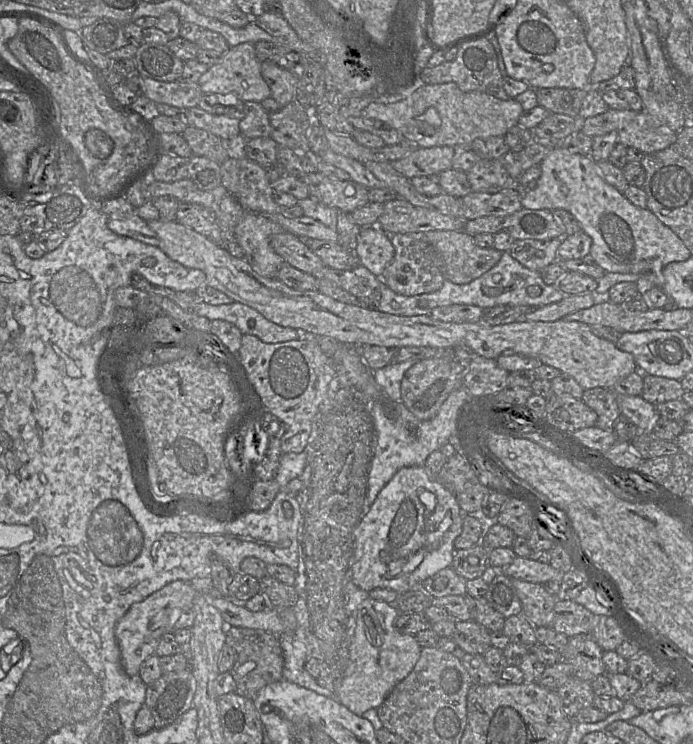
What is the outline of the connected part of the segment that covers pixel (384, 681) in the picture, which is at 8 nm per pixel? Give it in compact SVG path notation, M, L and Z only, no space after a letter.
M369 596L359 605L356 619L350 618L349 664L336 685L334 697L357 716L362 716L369 709L377 709L395 686L411 673L420 658L422 648L415 635L403 634L394 626L399 614L394 604L378 601Z

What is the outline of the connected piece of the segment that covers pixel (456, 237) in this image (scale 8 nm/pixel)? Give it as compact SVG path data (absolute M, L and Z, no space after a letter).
M427 231L428 241L442 260L445 280L456 284L468 284L480 277L501 259L502 252L492 248L481 248L474 243L473 236L461 231Z

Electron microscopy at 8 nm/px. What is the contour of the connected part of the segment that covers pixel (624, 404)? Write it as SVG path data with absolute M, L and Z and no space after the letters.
M616 394L620 414L628 417L638 428L639 433L652 433L661 418L656 406L644 400L641 396Z

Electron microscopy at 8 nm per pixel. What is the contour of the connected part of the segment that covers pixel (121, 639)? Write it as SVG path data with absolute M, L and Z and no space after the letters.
M174 581L128 609L115 627L121 662L128 676L139 675L143 662L155 655L161 637L165 633L171 633L170 614L173 609L193 608L193 601L198 594L199 591L190 581Z

